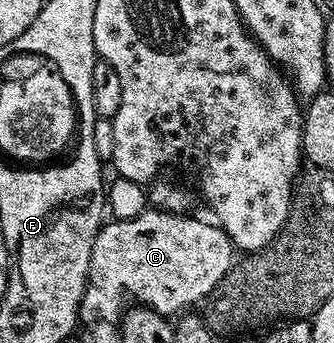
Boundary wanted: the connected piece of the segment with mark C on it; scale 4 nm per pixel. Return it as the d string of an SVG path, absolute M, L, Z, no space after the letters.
M148 210L137 218L104 223L93 242L80 317L92 322L118 321L127 296L132 296L132 301L171 318L205 290L214 290L231 268L233 245L218 223L191 215Z

